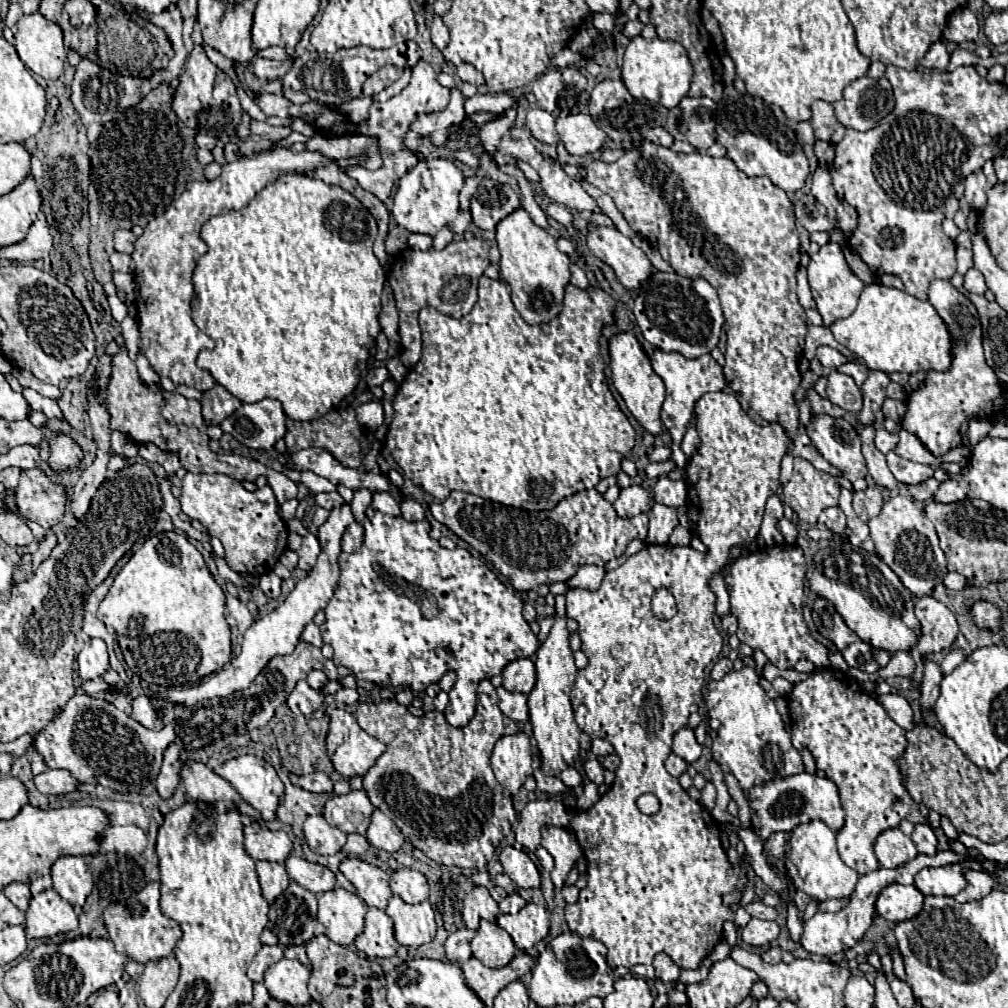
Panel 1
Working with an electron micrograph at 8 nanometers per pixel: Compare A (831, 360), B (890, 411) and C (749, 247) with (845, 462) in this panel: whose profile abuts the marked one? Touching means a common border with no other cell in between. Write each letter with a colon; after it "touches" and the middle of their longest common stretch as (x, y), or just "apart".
A: apart
B: apart
C: touches (818, 452)

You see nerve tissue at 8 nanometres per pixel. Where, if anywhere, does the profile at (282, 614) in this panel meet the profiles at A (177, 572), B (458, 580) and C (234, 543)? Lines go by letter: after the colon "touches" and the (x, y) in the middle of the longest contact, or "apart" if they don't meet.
A: touches (210, 673)
B: touches (337, 582)
C: apart

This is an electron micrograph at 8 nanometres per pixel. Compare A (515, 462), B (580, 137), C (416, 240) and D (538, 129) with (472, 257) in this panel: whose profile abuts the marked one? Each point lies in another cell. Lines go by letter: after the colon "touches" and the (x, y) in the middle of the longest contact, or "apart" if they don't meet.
A: touches (445, 315)
B: apart
C: touches (419, 249)
D: apart

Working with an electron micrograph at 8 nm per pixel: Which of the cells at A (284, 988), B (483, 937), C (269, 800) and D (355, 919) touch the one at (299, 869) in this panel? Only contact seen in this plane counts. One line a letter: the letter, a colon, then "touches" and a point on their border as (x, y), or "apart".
A: apart
B: apart
C: apart
D: touches (325, 891)

